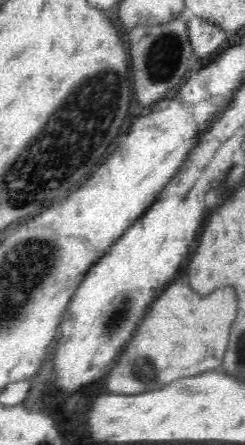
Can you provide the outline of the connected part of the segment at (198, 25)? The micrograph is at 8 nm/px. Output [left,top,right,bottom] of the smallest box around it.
[187,17,227,58]

